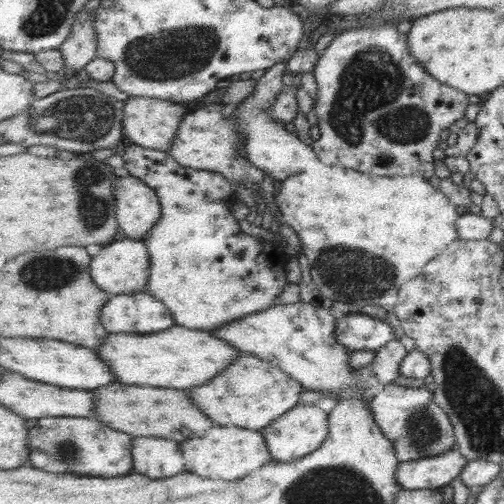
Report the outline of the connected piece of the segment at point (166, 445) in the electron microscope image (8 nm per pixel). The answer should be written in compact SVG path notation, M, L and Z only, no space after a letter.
M136 437L133 444L135 468L132 472L153 479L170 478L187 471L181 443L161 437Z

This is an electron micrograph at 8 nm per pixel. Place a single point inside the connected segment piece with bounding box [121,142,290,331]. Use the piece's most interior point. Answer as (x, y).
(209, 272)

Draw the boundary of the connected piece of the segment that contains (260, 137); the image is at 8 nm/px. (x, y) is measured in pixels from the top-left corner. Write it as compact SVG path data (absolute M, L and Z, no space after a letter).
M288 60L275 64L257 81L251 94L238 104L236 110L237 117L241 117L241 127L248 136L245 150L249 161L264 170L269 180L279 182L279 184L285 184L285 180L295 176L295 173L314 171L321 163L320 157L317 156L312 146L299 140L288 126L281 124L279 120L273 120L273 116L269 116L269 105L284 90L283 75L287 74L287 70Z

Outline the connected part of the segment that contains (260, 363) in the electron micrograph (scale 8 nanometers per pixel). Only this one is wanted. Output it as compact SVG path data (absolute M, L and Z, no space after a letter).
M243 352L235 364L207 384L189 389L189 393L201 411L217 424L261 431L299 404L303 388L300 381L283 372L275 363Z

